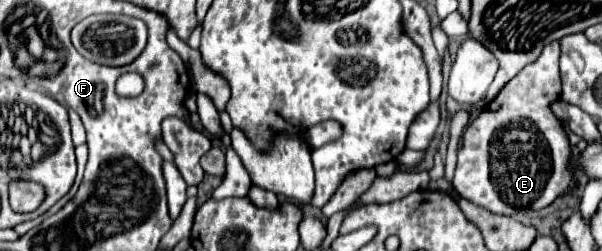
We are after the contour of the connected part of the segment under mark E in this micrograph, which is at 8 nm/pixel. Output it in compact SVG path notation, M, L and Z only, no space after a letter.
M559 41L549 43L543 49L541 57L535 63L527 65L515 79L511 79L509 85L505 85L505 89L501 89L501 93L495 97L495 101L489 103L489 107L485 107L481 115L467 125L463 133L463 147L457 153L457 169L453 177L453 187L459 197L465 197L471 203L499 215L513 215L515 211L545 207L557 197L573 193L577 189L579 179L575 177L571 165L573 149L561 121L551 111L551 103L561 95L559 57Z

